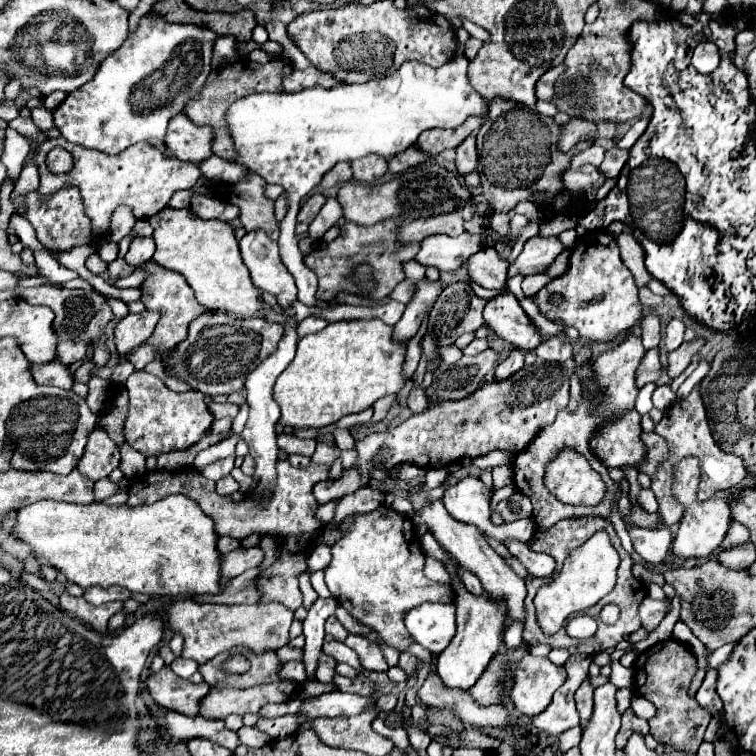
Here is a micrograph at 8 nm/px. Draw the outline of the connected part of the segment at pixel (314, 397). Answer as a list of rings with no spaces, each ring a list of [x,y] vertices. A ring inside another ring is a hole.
[[[380,318],[370,320],[342,320],[328,324],[322,332],[308,334],[298,342],[296,358],[278,376],[274,384],[274,400],[280,406],[280,424],[290,428],[324,428],[334,424],[346,414],[370,408],[378,398],[396,394],[406,384],[404,362],[408,342],[394,342],[394,326],[384,324]]]

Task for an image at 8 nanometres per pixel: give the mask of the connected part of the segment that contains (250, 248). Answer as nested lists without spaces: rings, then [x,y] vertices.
[[[264,230],[246,232],[238,240],[242,260],[250,270],[252,282],[278,298],[278,304],[286,310],[296,300],[296,284],[288,268],[282,264],[278,244],[272,242]]]

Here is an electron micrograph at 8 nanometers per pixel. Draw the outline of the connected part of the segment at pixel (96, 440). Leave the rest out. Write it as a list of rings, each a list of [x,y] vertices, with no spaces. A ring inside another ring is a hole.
[[[96,428],[90,434],[82,460],[78,462],[80,474],[96,482],[100,478],[106,478],[114,468],[118,468],[118,464],[120,464],[120,452],[116,444],[106,436],[106,432]]]

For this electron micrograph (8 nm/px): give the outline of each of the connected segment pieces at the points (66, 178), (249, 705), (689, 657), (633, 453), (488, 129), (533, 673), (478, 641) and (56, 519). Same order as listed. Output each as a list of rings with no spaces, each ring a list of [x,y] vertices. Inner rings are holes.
[[[60,136],[60,138],[50,138],[40,146],[36,164],[40,168],[40,188],[38,190],[44,192],[44,196],[68,184],[76,184],[80,188],[86,212],[92,218],[92,228],[96,228],[96,232],[100,234],[108,230],[110,216],[116,210],[116,206],[120,204],[130,206],[138,220],[150,218],[154,216],[154,212],[160,212],[162,208],[168,206],[174,192],[192,188],[196,180],[200,178],[200,168],[196,164],[180,162],[174,156],[166,158],[160,154],[156,146],[150,146],[148,142],[138,142],[118,154],[104,154],[104,152],[88,150],[88,148],[78,148],[76,144],[70,144],[66,138]],[[56,146],[62,146],[74,156],[74,168],[70,174],[54,174],[48,170],[46,154]]]
[[[278,680],[272,684],[260,684],[246,690],[238,688],[222,688],[210,690],[206,700],[202,700],[202,716],[204,718],[226,718],[228,714],[258,714],[258,710],[268,702],[286,702],[296,694],[298,682],[294,680]]]
[[[666,640],[660,642],[658,646],[644,650],[634,664],[634,682],[636,682],[636,692],[650,700],[658,708],[658,716],[650,720],[650,734],[660,742],[660,744],[670,744],[680,750],[696,754],[704,730],[710,722],[710,712],[702,708],[696,698],[688,694],[692,678],[698,672],[698,662],[690,646],[678,640]]]
[[[634,410],[610,424],[604,424],[600,428],[600,436],[594,436],[590,446],[608,468],[628,466],[640,470],[646,462],[646,444],[640,436],[640,414]]]
[[[502,98],[490,102],[488,120],[480,126],[478,140],[478,172],[482,182],[482,200],[488,200],[494,210],[508,212],[520,200],[528,200],[532,192],[544,190],[550,204],[556,204],[558,196],[564,194],[562,172],[568,168],[572,154],[588,148],[592,142],[582,140],[574,152],[562,154],[556,150],[560,126],[552,118],[538,114],[534,108],[514,104]],[[554,152],[554,154],[550,154]]]
[[[528,654],[524,660],[514,664],[514,682],[508,694],[522,714],[538,716],[548,708],[554,692],[564,682],[564,668],[554,666],[548,658],[536,658]]]
[[[426,532],[422,536],[420,544],[422,544],[422,552],[426,556],[432,556],[446,566],[446,570],[450,572],[450,578],[452,578],[452,588],[456,592],[454,606],[456,606],[456,626],[458,628],[456,628],[456,634],[454,634],[452,642],[448,644],[448,648],[436,660],[438,676],[442,678],[442,682],[448,688],[468,690],[480,678],[480,672],[486,668],[490,658],[504,646],[502,636],[504,636],[504,626],[506,626],[506,602],[494,600],[486,592],[484,594],[468,592],[458,576],[458,566],[454,564],[450,554],[444,548],[440,548],[440,544],[434,540],[434,536],[430,532]]]
[[[170,494],[154,504],[142,506],[106,506],[100,502],[78,506],[56,500],[38,500],[18,510],[12,534],[28,542],[36,556],[42,556],[46,564],[58,568],[70,582],[82,588],[92,584],[102,588],[122,586],[130,592],[144,592],[150,596],[154,594],[166,598],[222,592],[222,554],[216,548],[218,534],[214,530],[214,522],[198,508],[194,500],[184,494]]]

